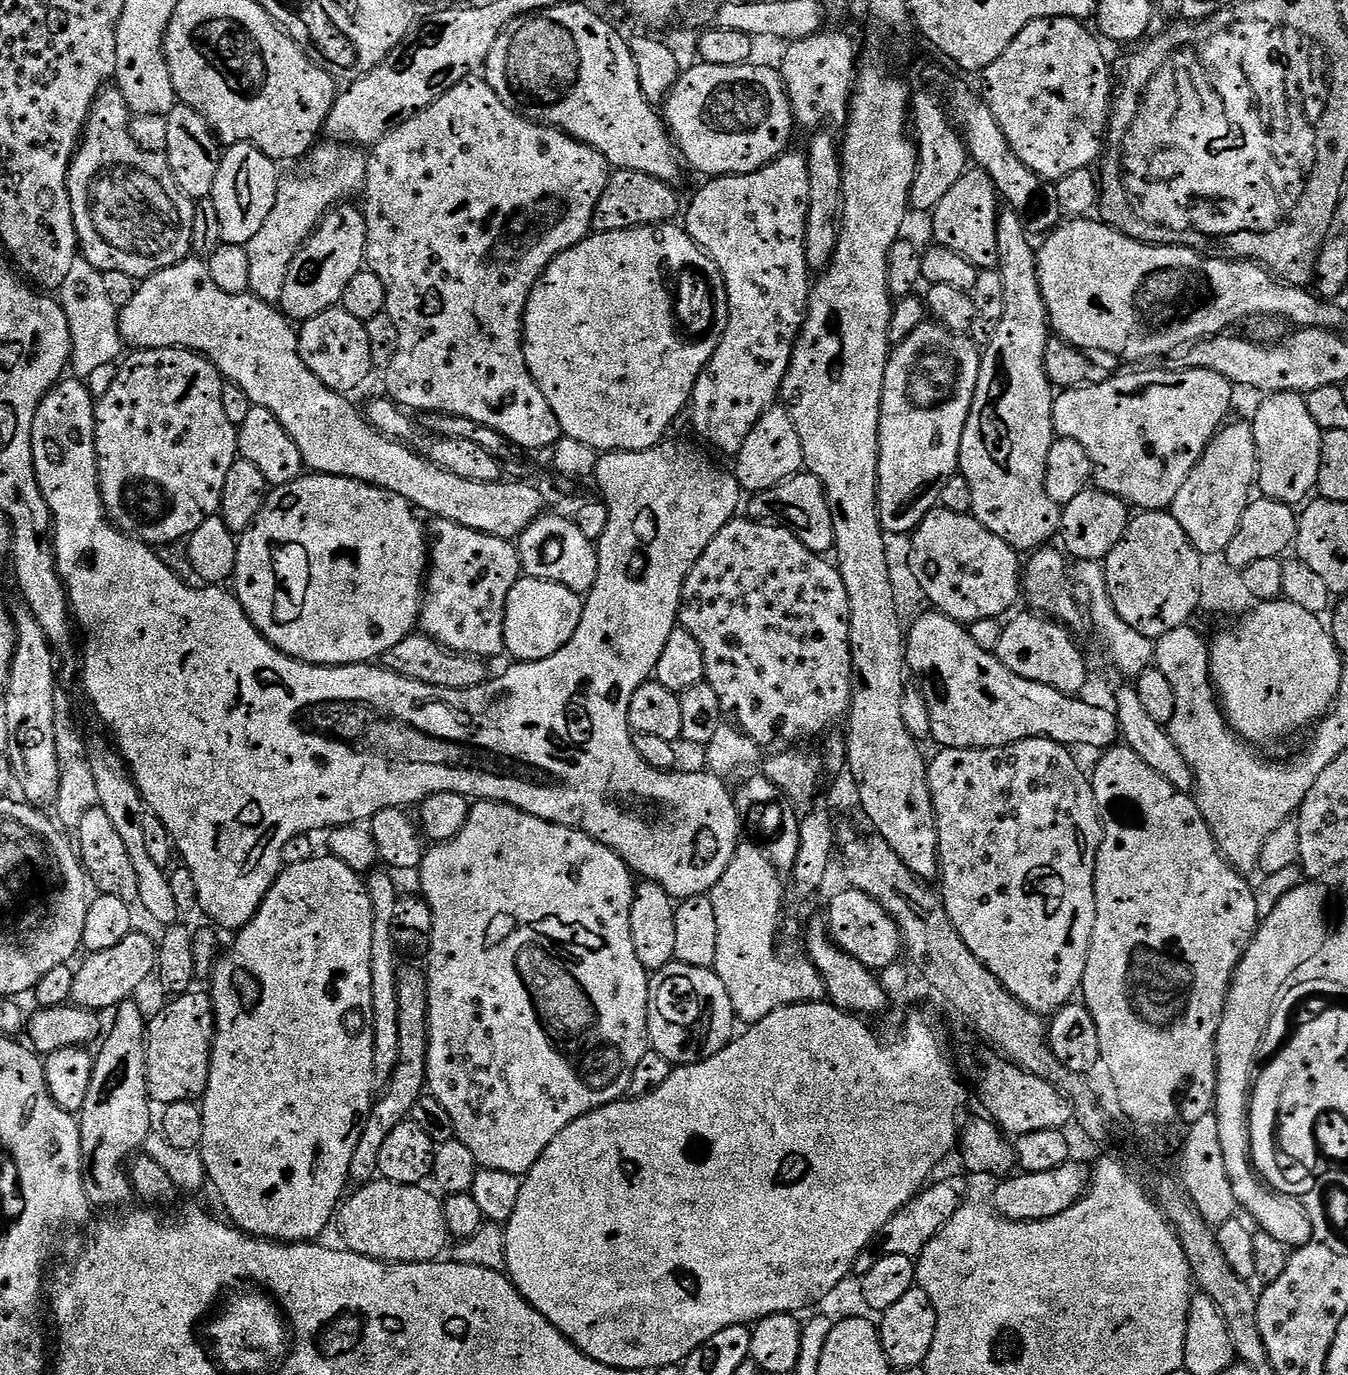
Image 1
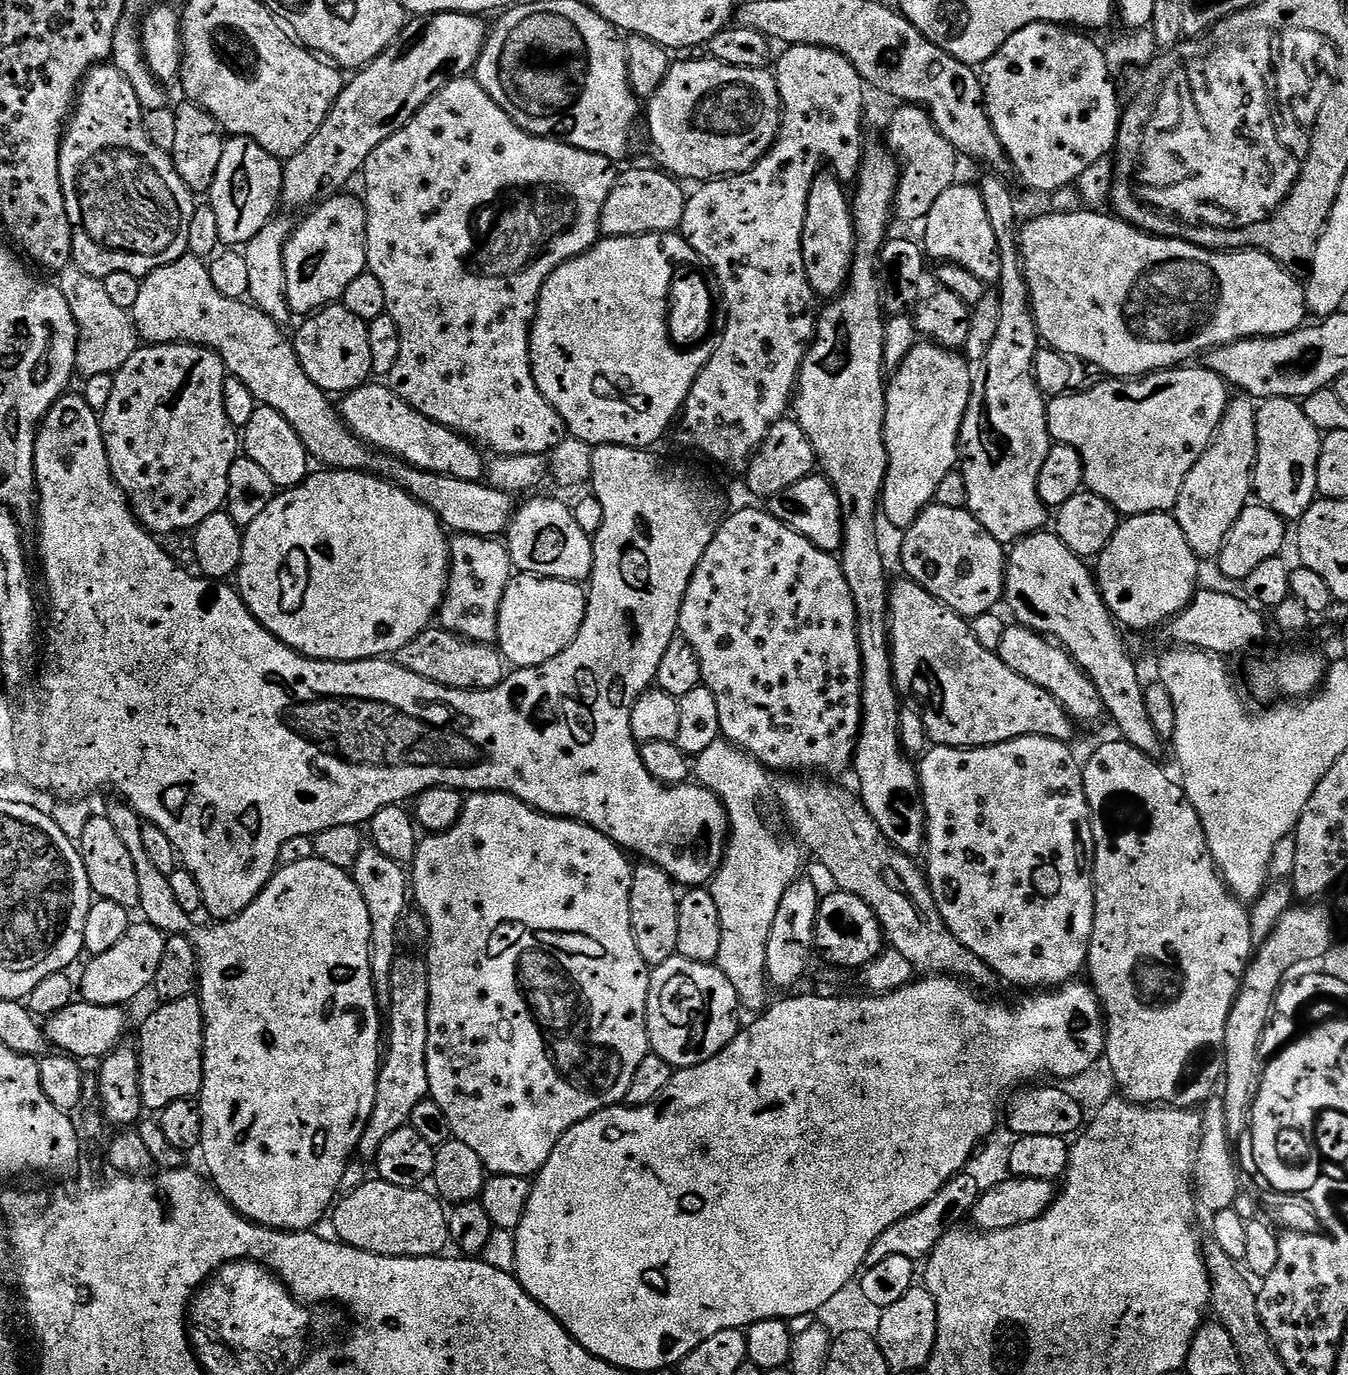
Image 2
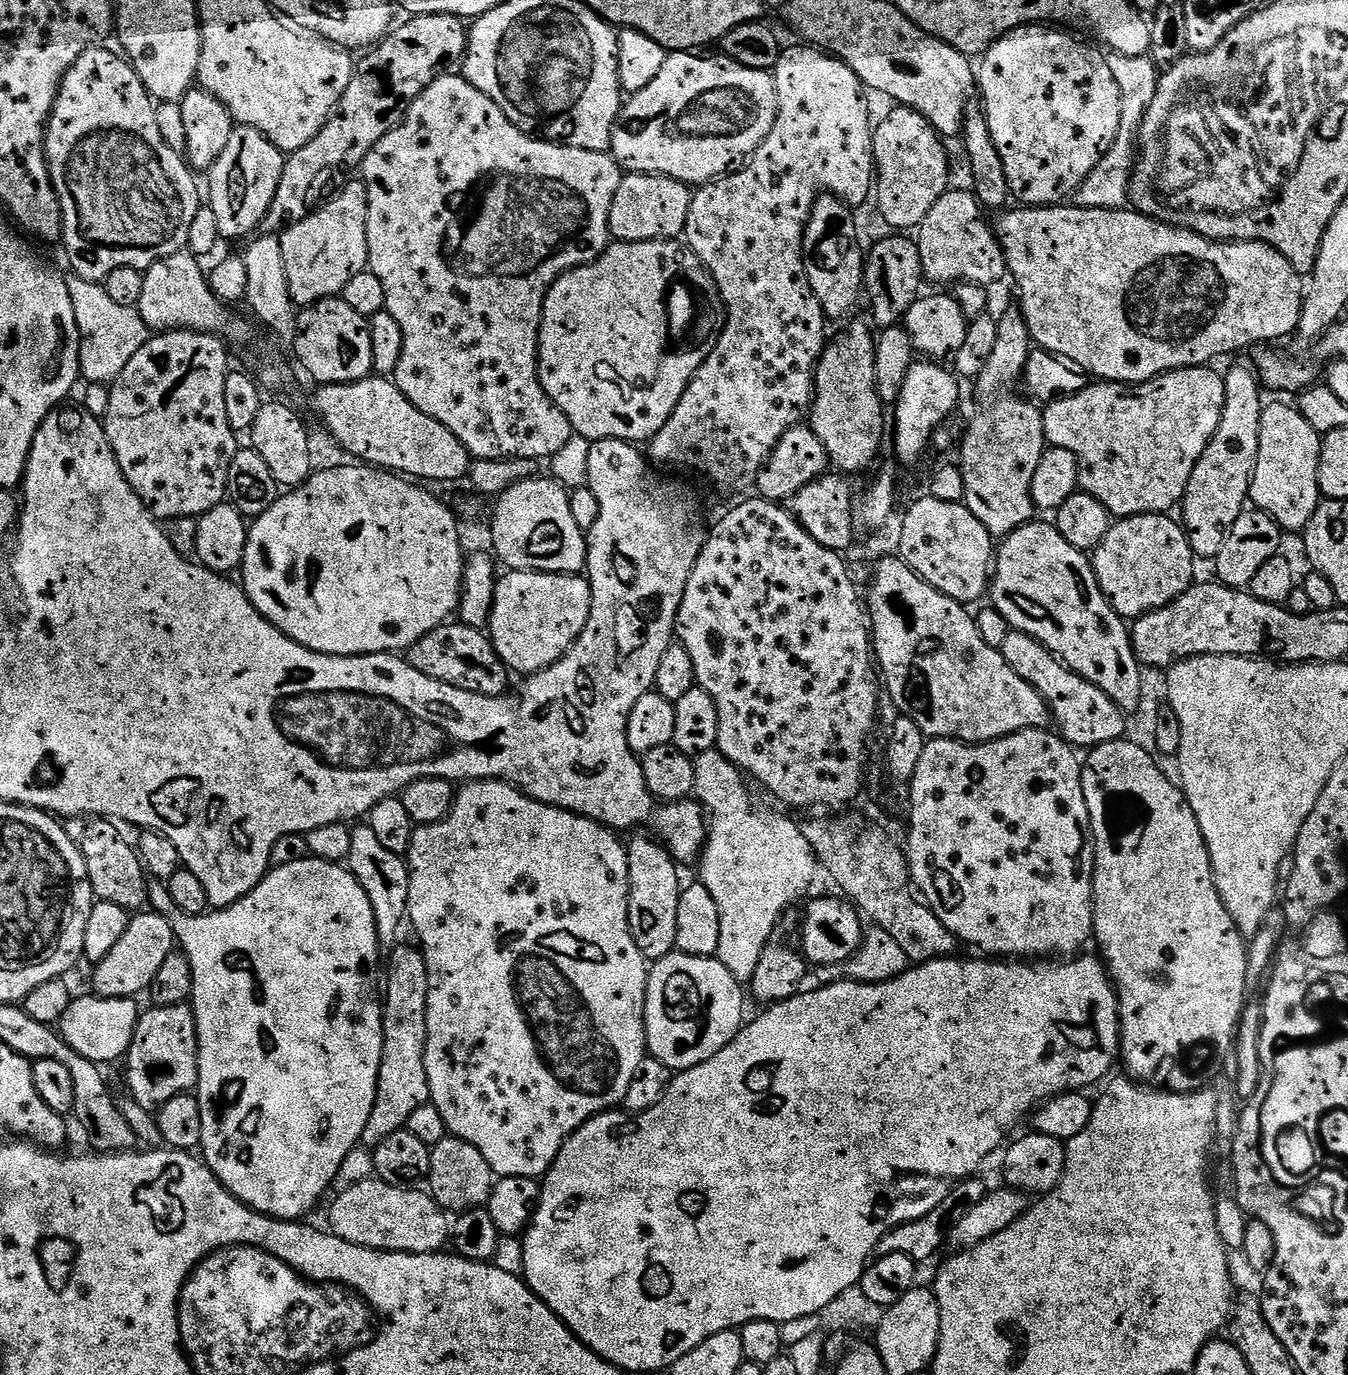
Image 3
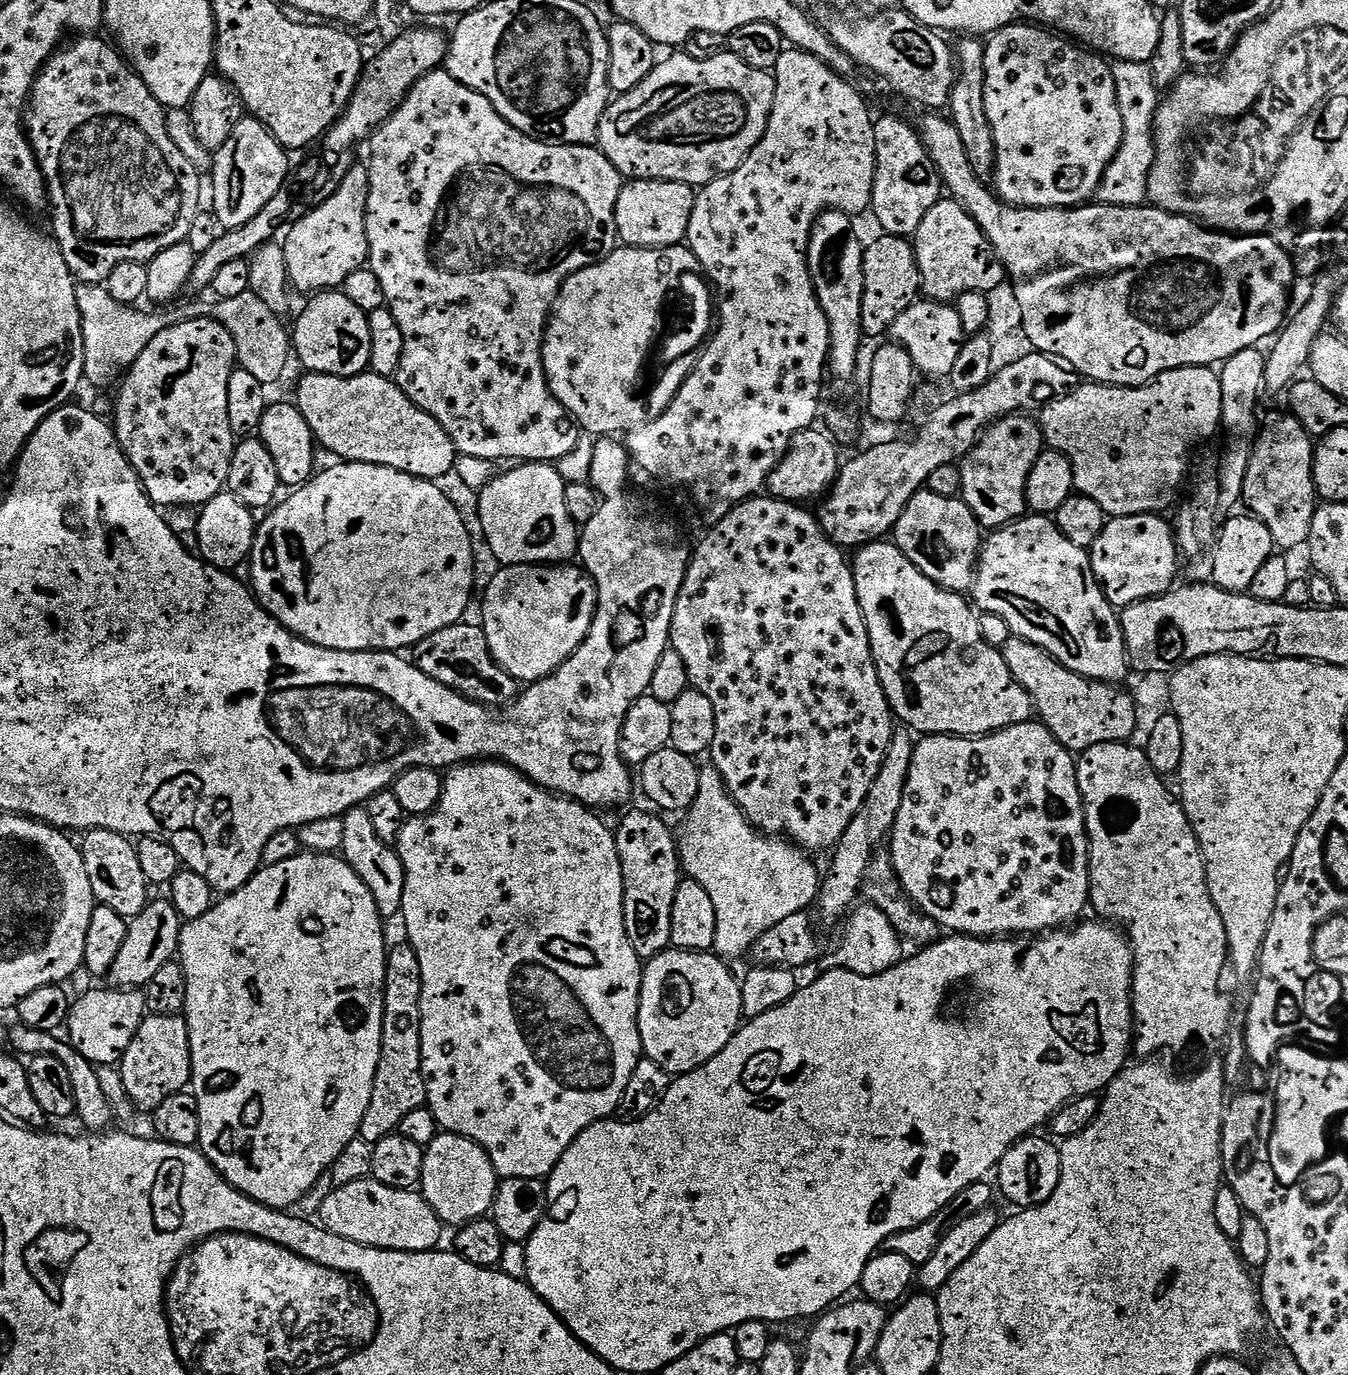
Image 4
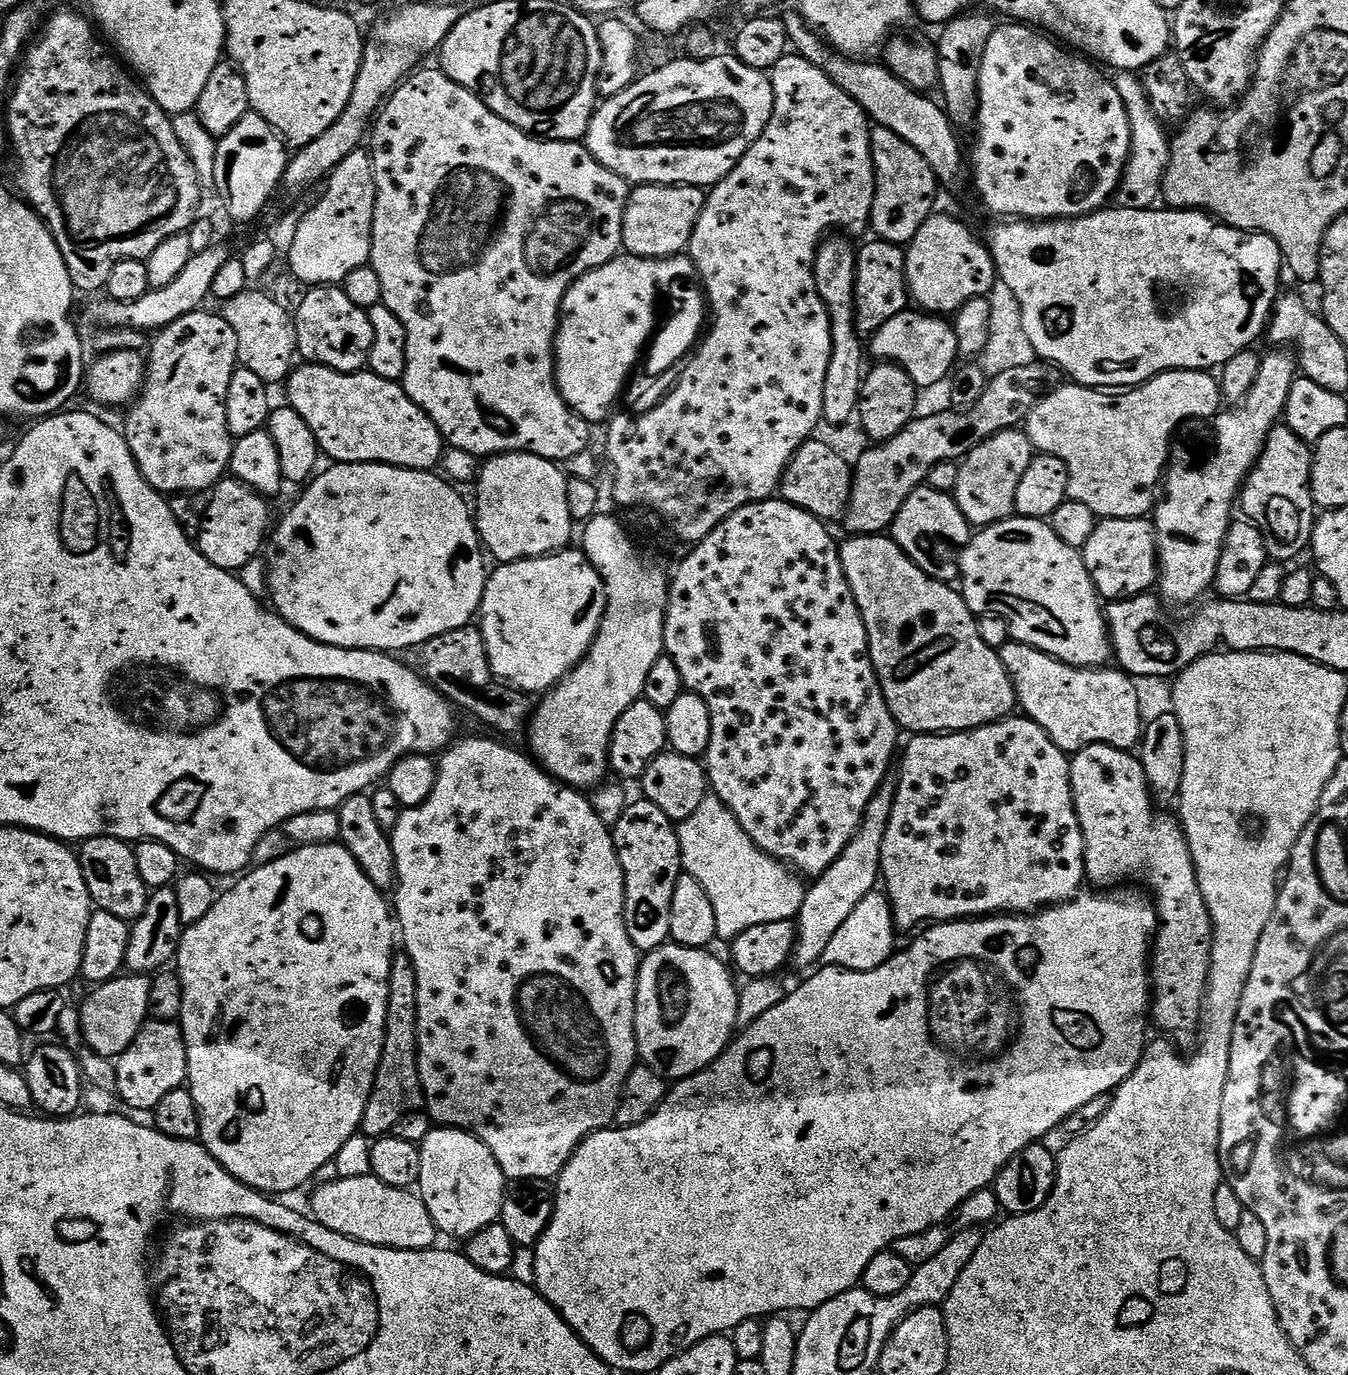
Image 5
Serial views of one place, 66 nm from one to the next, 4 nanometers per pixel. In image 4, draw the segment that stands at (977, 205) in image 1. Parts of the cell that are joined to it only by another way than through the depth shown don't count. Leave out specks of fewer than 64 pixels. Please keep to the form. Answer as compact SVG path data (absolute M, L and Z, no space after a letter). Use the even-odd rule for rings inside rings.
M941 198L922 218L922 226L918 226L914 237L914 247L916 249L916 261L920 271L920 282L922 292L927 299L942 300L945 302L956 302L967 292L990 293L996 286L1002 286L1006 281L1004 263L996 256L994 246L986 238L986 234L974 222L958 201L951 198Z

